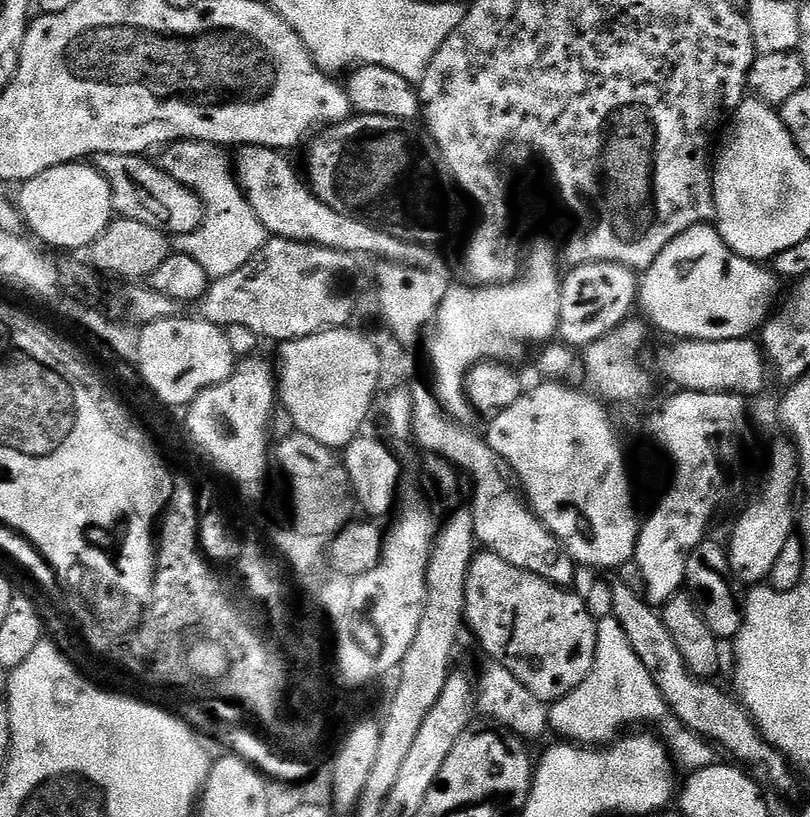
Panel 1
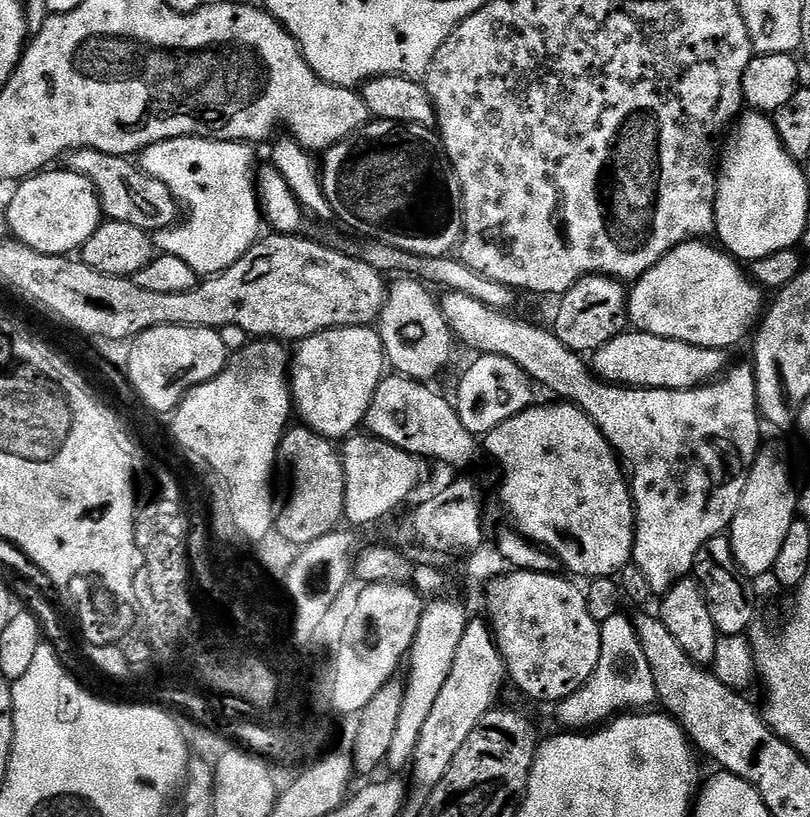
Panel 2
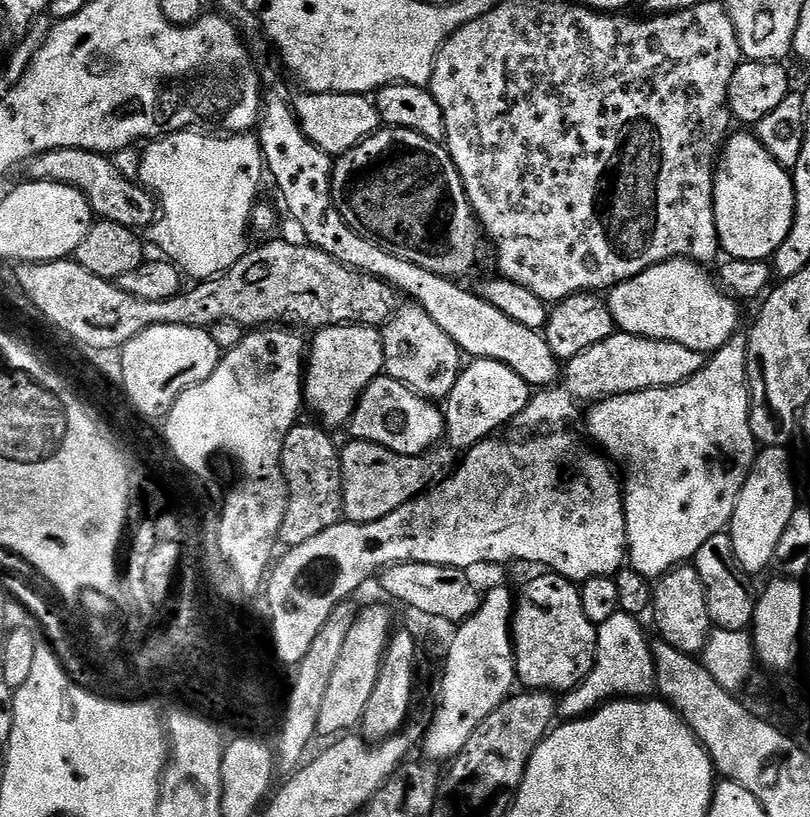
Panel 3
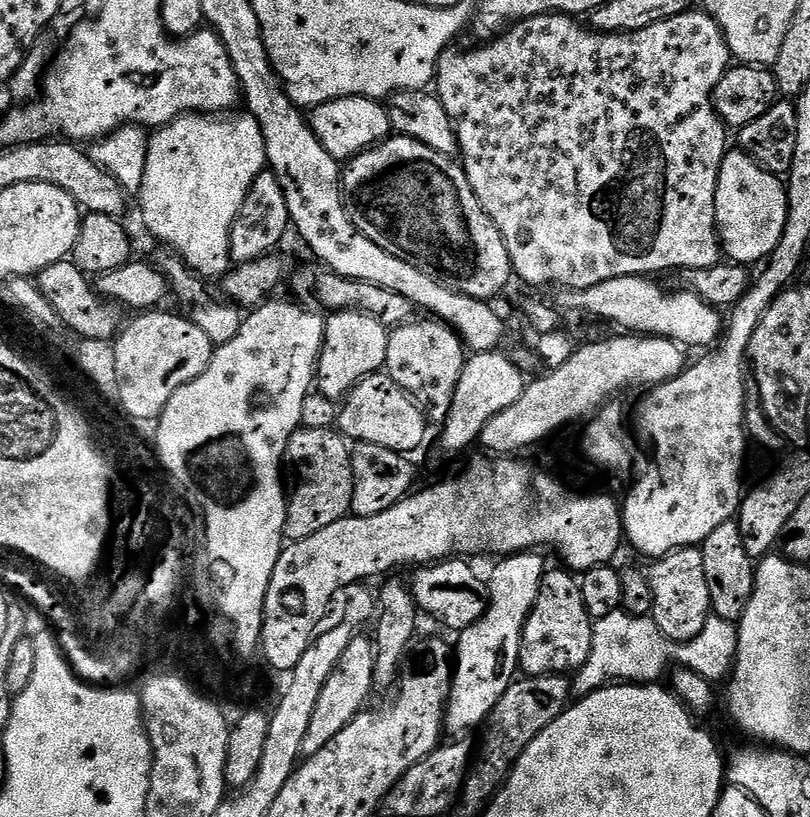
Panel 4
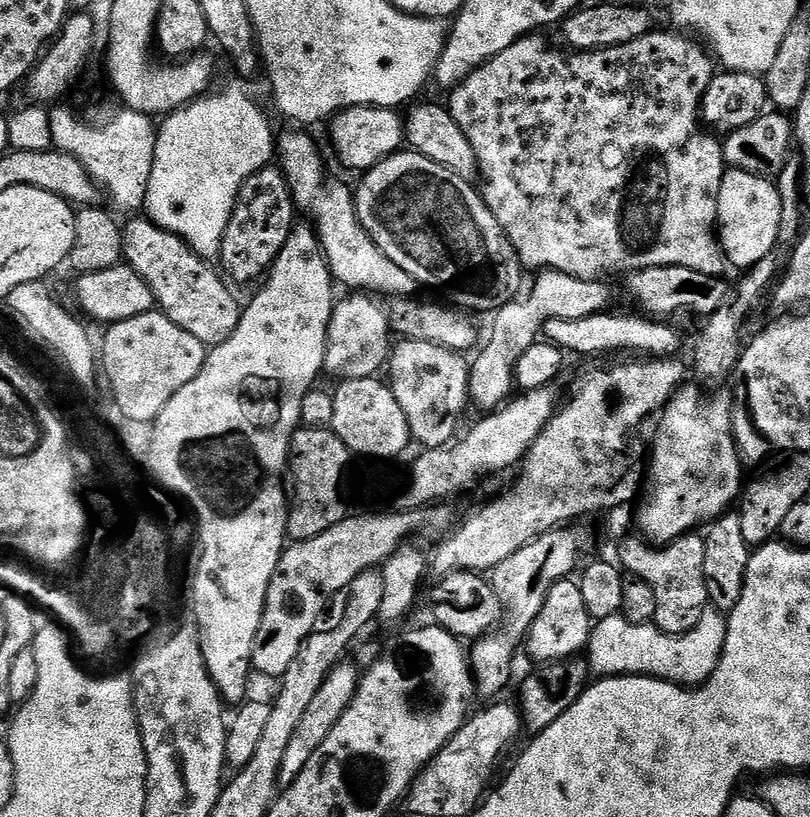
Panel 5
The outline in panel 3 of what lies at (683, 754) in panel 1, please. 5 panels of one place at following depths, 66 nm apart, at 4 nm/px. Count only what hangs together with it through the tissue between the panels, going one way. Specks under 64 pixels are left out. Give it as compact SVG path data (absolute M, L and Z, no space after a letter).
M618 611L614 618L606 618L596 630L596 661L578 687L563 693L558 700L561 721L579 720L595 712L601 704L617 698L648 698L656 692L656 667L652 644L644 633L641 621L628 612Z

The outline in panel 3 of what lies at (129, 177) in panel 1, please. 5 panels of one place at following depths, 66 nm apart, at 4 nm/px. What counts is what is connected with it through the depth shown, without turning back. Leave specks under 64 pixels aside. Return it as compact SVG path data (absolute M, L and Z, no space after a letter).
M59 148L38 154L23 165L28 180L57 180L59 184L75 184L92 201L92 211L99 219L118 222L118 226L144 230L158 215L158 201L149 189L129 178L116 165L115 159L103 152L81 148Z

